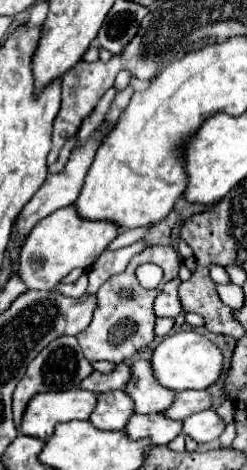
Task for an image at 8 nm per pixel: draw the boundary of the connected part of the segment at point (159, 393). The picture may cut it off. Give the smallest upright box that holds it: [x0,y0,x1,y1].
[125,360,175,414]

